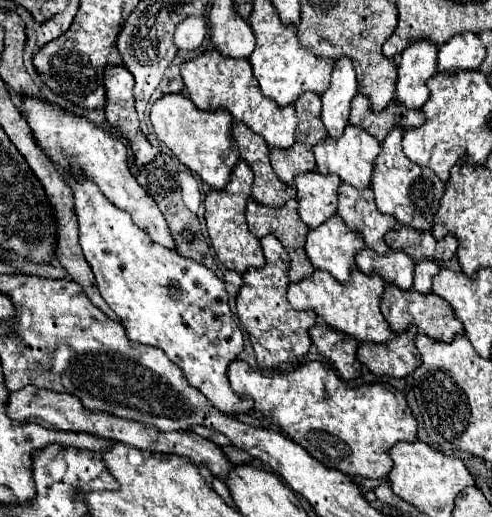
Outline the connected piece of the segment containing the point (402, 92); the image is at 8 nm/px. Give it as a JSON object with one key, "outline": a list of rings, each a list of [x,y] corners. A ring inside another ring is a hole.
{"outline":[[[430,39],[412,41],[398,59],[398,85],[396,101],[404,103],[408,109],[420,109],[430,91],[426,81],[436,73],[436,53],[438,47]]]}

